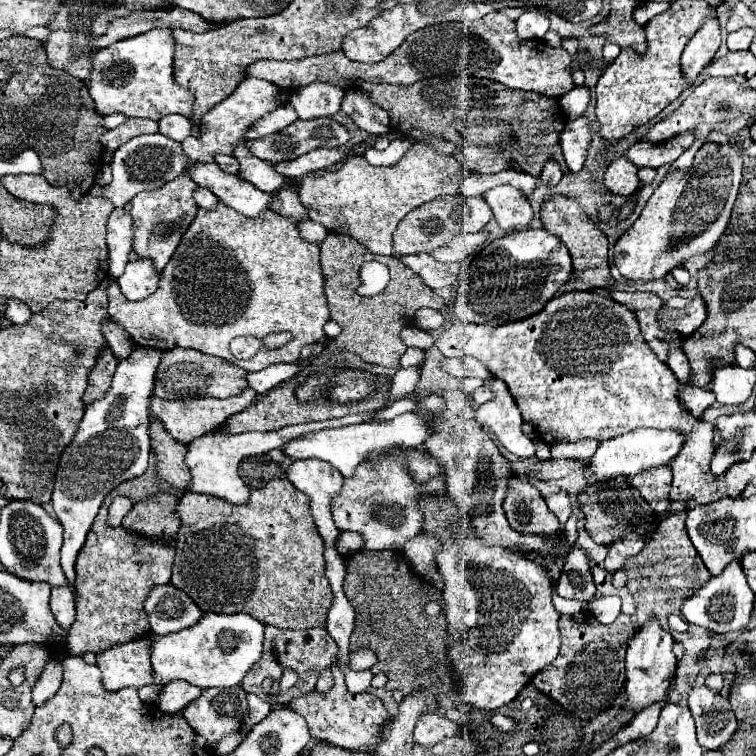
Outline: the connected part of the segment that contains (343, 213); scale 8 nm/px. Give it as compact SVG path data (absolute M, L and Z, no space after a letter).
M413 144L411 150L407 150L407 154L395 166L371 166L363 156L351 156L333 172L325 172L321 176L309 174L301 182L301 190L299 190L301 198L299 200L307 208L309 220L319 222L329 232L353 236L373 254L391 256L393 254L391 236L393 236L393 230L397 228L399 220L407 212L411 212L413 208L425 204L429 200L435 200L435 198L447 196L447 194L459 194L459 184L465 178L465 174L467 174L467 170L455 158L441 156L441 154L433 152L431 148L427 148L425 144Z

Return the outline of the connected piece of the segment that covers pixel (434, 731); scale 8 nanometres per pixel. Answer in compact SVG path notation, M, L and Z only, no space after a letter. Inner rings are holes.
M421 714L419 722L415 724L413 740L421 746L435 746L443 738L453 736L457 730L459 726L447 720L443 714Z

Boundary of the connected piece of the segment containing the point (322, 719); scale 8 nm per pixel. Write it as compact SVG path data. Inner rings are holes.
M337 662L331 666L331 670L333 670L335 684L327 694L319 694L317 690L313 690L311 694L293 698L287 704L287 708L295 710L297 714L301 714L307 720L311 738L315 738L315 740L329 742L329 744L345 748L345 750L369 750L369 748L377 746L381 740L383 726L391 720L383 702L369 692L351 694L345 686L345 678L343 678L343 672L339 670Z

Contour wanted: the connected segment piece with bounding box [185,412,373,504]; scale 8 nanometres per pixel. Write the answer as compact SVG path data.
M373 412L369 414L353 414L353 416L345 416L345 418L339 418L339 420L327 420L327 422L313 422L313 424L299 424L299 426L289 426L289 428L281 428L277 432L267 432L267 434L259 434L259 432L247 432L247 434L237 434L237 436L231 436L231 434L225 434L221 430L215 430L215 432L209 432L209 434L203 434L199 438L195 438L193 442L187 444L187 452L185 452L185 464L191 472L191 482L189 482L189 490L191 492L203 492L203 494L211 494L211 496L217 496L217 498L223 498L227 502L233 502L233 504L245 504L249 500L249 488L247 484L239 478L239 463L246 456L267 454L273 449L281 449L283 444L293 440L293 438L299 438L307 432L319 432L319 430L325 430L325 428L335 428L335 426L349 426L349 424L359 424L363 422L365 418L369 418Z

